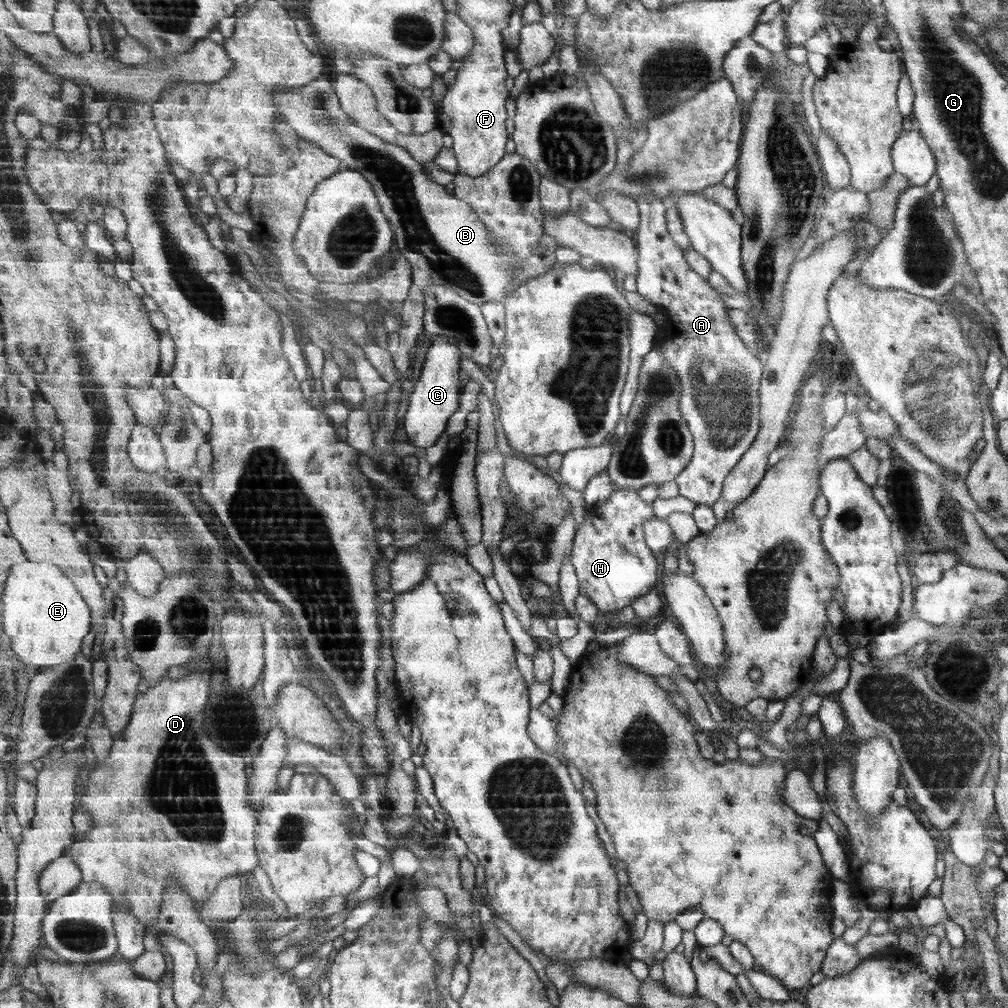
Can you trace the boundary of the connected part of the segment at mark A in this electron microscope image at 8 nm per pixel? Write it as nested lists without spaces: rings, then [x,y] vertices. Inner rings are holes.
[[[649,193],[637,197],[636,201],[640,208],[640,227],[636,232],[639,251],[637,292],[653,304],[666,320],[656,336],[655,346],[662,347],[665,360],[677,370],[681,378],[682,395],[679,406],[694,436],[693,459],[685,471],[677,477],[680,495],[693,500],[698,505],[711,507],[714,501],[719,499],[726,477],[750,449],[759,434],[761,428],[759,388],[763,361],[741,342],[738,334],[735,334],[728,319],[728,308],[719,299],[721,295],[708,285],[705,278],[691,268],[684,250],[671,237],[668,230],[668,202]]]

